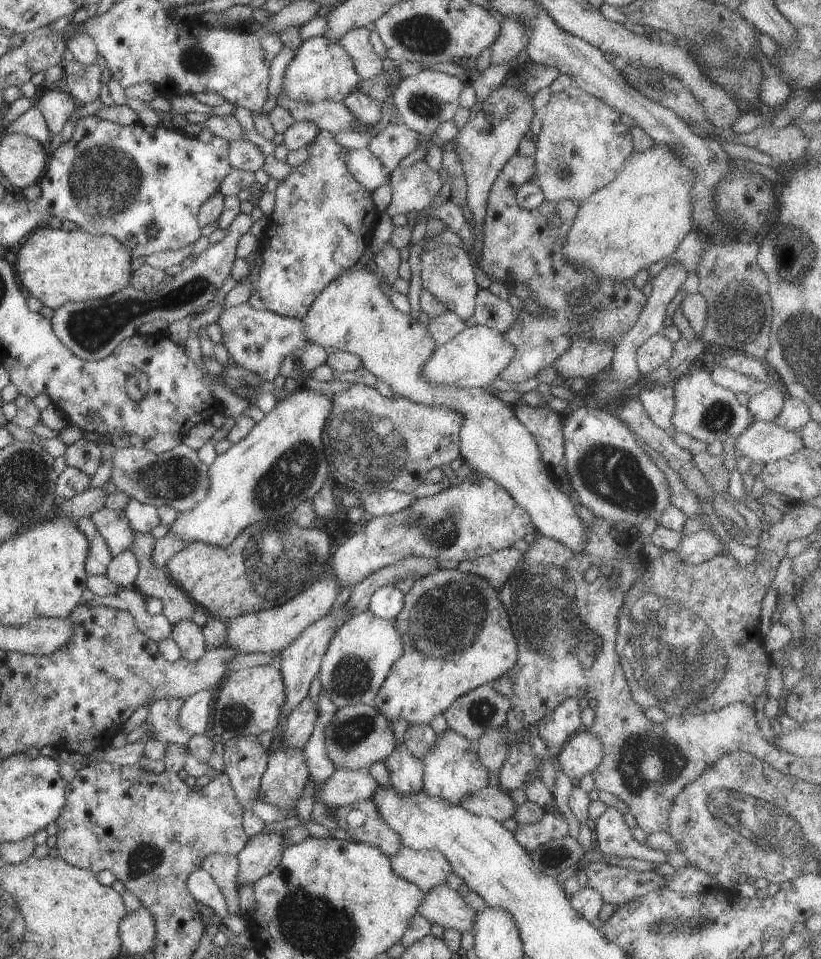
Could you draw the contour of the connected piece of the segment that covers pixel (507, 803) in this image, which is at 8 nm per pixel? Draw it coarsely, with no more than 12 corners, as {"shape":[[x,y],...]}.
{"shape":[[489,784],[461,805],[499,823],[515,811],[510,795]]}

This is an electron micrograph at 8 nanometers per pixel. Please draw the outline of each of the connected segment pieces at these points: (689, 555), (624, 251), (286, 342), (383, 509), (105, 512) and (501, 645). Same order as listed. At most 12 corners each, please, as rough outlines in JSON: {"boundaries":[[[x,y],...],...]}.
{"boundaries":[[[713,531],[685,535],[676,552],[697,565],[723,552]],[[664,143],[581,204],[563,253],[632,280],[695,230],[695,174]],[[247,302],[217,323],[230,360],[274,380],[304,321]],[[397,486],[363,494],[366,518],[400,512],[415,499]],[[104,506],[89,517],[113,557],[132,544],[123,510]],[[434,569],[394,619],[371,702],[430,724],[516,664],[484,577]]]}

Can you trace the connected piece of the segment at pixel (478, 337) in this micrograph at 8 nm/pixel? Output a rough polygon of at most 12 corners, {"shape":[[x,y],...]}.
{"shape":[[482,325],[434,349],[421,373],[439,385],[485,388],[516,347]]}

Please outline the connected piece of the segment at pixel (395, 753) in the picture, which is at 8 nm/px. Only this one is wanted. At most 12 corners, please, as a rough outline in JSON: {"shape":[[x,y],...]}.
{"shape":[[403,743],[384,760],[400,794],[422,791],[424,763]]}

